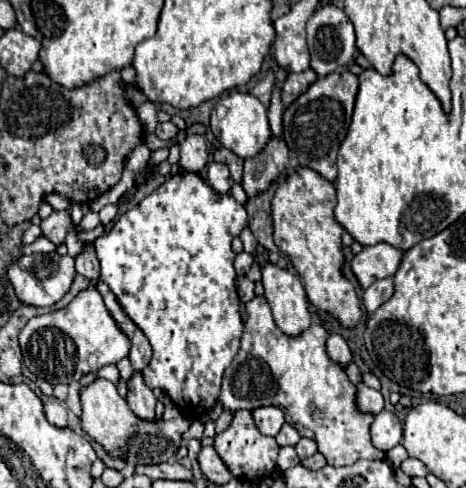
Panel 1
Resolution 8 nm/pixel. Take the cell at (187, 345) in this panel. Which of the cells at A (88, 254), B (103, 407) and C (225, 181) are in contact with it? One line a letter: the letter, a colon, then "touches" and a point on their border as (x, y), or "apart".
A: touches (98, 261)
B: touches (187, 417)
C: touches (212, 188)

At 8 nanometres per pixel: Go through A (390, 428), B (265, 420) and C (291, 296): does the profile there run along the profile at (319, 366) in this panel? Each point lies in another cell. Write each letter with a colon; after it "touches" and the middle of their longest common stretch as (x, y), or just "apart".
A: touches (371, 439)
B: touches (273, 405)
C: touches (276, 323)

